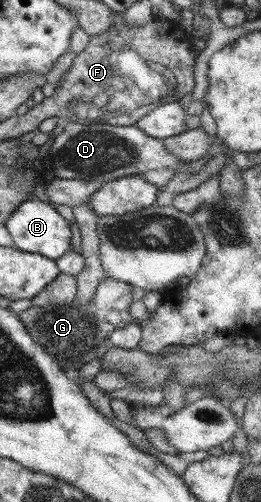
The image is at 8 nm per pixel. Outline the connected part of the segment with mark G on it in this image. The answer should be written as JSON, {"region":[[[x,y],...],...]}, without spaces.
{"region":[[[107,277],[98,285],[89,303],[79,303],[75,299],[71,303],[49,303],[40,307],[32,305],[18,316],[35,343],[41,344],[49,355],[57,359],[68,377],[75,380],[78,370],[85,363],[97,359],[97,348],[103,345],[107,334],[136,322],[129,312],[133,303],[132,289],[128,283]]]}

